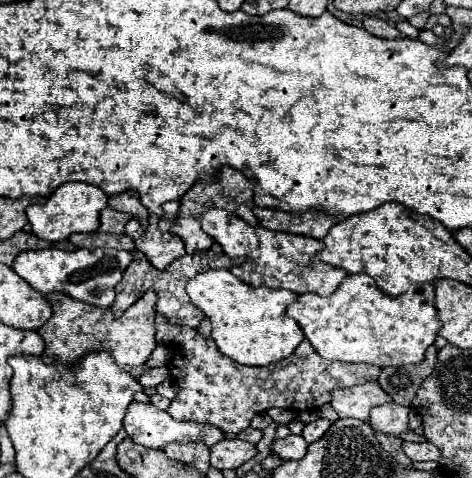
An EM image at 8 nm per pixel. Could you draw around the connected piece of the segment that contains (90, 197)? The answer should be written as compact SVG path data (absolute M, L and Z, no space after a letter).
M68 182L68 184L62 184L44 204L28 206L26 216L28 216L28 222L32 224L34 236L48 242L60 242L74 232L80 232L80 234L96 232L100 224L98 220L100 210L106 206L108 206L108 196L100 188L86 182Z

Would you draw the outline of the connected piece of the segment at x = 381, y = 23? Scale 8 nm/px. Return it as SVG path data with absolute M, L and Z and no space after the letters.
M364 16L364 28L374 34L374 36L380 36L380 38L400 38L402 34L390 26L386 20L378 18L378 16Z

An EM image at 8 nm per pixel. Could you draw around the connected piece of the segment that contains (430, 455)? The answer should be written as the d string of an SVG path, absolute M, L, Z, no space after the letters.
M404 442L402 450L410 460L424 462L424 460L440 460L440 450L432 442Z

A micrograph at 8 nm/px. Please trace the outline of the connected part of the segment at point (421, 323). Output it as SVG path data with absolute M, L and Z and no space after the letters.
M366 274L346 276L340 288L328 298L318 294L298 296L298 300L288 308L288 316L300 324L304 336L322 358L374 364L380 368L422 364L424 352L434 344L440 330L434 286L430 282L414 284L402 296L392 298Z

